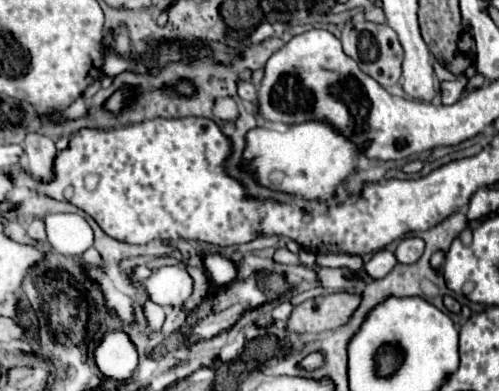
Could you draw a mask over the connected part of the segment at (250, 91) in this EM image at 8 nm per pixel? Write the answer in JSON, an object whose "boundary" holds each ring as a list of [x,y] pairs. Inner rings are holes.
{"boundary":[[[238,81],[238,95],[240,95],[240,99],[246,99],[254,105],[258,103],[256,101],[256,87],[250,81]]]}

